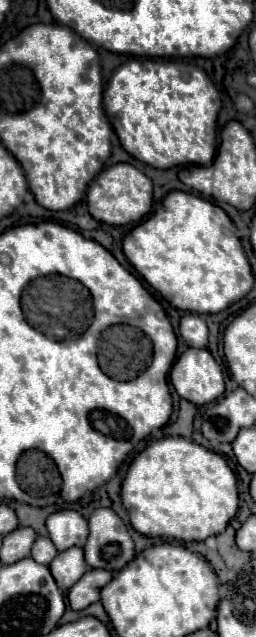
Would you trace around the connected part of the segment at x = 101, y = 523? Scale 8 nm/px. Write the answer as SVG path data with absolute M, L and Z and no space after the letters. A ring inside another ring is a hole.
M96 508L88 518L88 530L84 558L90 568L118 572L134 558L134 542L114 510Z

